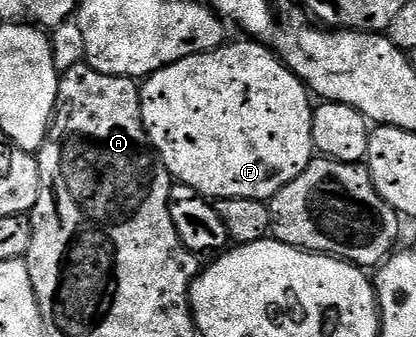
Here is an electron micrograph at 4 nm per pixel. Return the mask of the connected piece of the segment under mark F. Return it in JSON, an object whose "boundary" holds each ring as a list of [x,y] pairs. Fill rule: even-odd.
{"boundary":[[[242,38],[239,44],[227,42],[221,48],[211,52],[201,52],[175,64],[169,64],[167,68],[161,68],[160,71],[145,77],[141,81],[140,91],[142,94],[142,121],[146,137],[150,139],[150,147],[158,153],[158,159],[164,162],[164,166],[177,183],[186,184],[192,190],[196,190],[199,196],[205,196],[211,201],[224,198],[252,198],[253,200],[269,201],[271,196],[275,196],[284,186],[288,186],[288,182],[292,182],[310,165],[311,160],[315,159],[316,153],[312,142],[314,108],[312,103],[310,104],[311,93],[293,70],[287,68],[266,45],[259,44],[253,39]]]}

